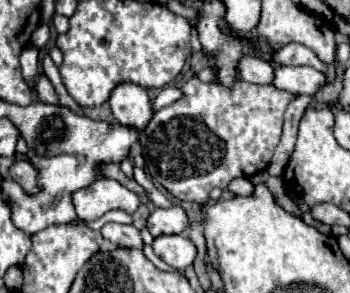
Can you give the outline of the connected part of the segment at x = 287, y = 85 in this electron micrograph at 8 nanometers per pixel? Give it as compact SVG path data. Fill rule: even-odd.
M288 65L274 67L272 85L292 95L314 95L320 87L324 87L324 83L326 83L324 73L312 67L288 67Z

